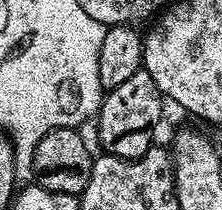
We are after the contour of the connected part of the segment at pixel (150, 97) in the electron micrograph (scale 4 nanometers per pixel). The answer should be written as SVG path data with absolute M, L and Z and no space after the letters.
M146 69L137 70L131 78L125 79L125 83L121 83L121 87L110 90L99 106L99 145L103 148L100 150L126 161L145 155L145 151L153 148L154 141L151 140L154 139L155 128L163 117L163 105L165 106L165 101L155 80Z

